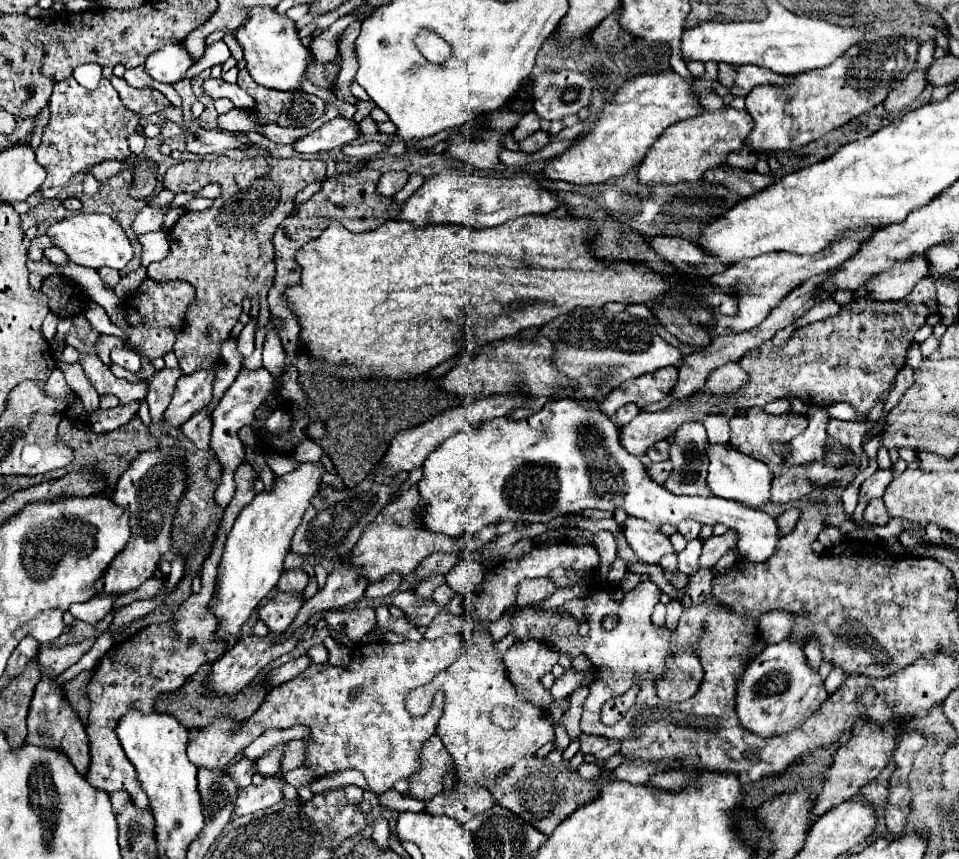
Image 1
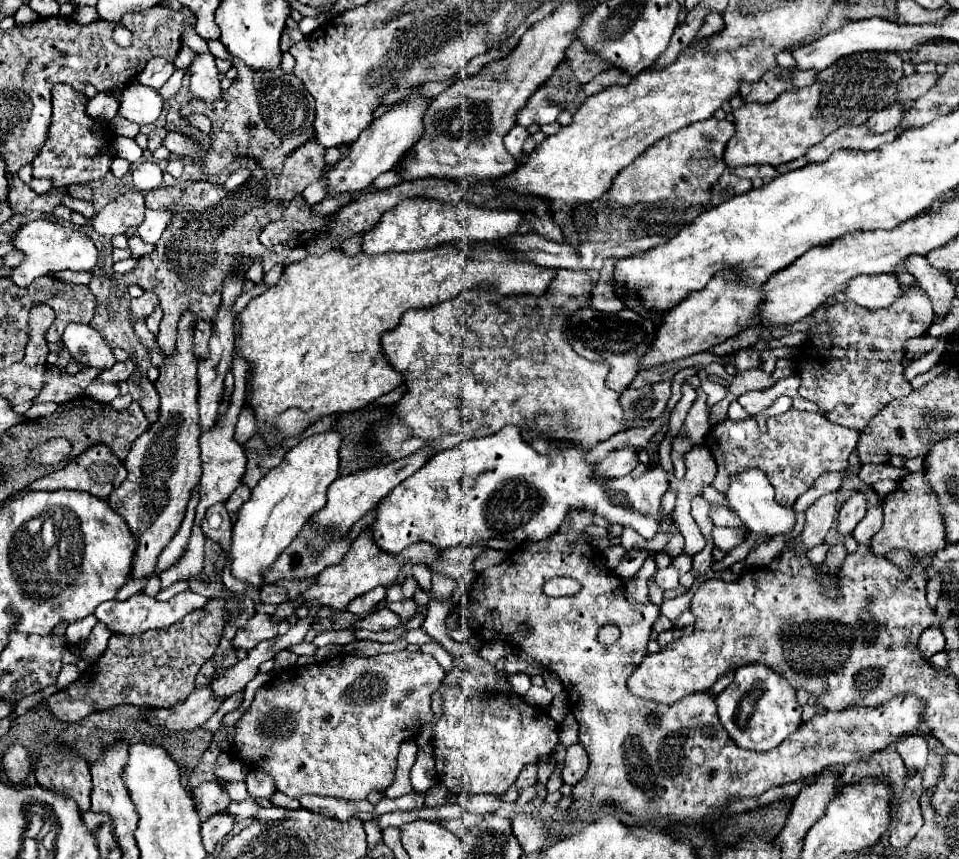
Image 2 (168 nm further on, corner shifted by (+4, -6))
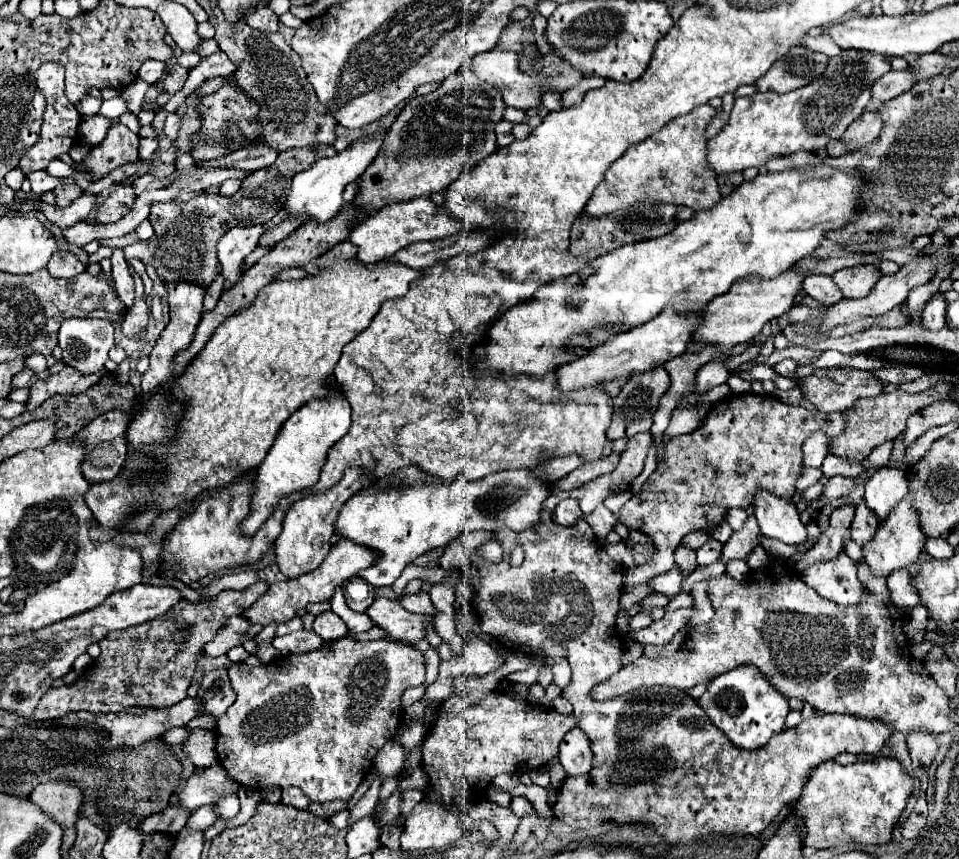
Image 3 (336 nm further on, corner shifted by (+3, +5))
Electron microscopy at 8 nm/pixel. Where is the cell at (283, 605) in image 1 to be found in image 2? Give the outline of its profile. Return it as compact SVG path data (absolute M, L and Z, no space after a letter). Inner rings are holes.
M255 613L245 627L237 629L235 637L233 637L233 647L235 649L245 649L251 651L259 641L265 639L273 639L277 635L277 625L271 621L271 615L263 615L263 613Z

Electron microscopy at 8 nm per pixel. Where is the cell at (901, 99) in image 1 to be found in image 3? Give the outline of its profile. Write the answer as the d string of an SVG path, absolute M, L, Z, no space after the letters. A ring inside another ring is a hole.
M872 110L856 118L842 138L848 142L850 150L858 150L864 144L872 142L880 134L880 130L882 130L882 116L876 110Z

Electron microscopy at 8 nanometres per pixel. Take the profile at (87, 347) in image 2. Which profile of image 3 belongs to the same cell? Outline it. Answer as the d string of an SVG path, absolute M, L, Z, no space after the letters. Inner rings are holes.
M68 318L58 332L62 360L82 374L102 370L114 346L114 326L100 318Z

